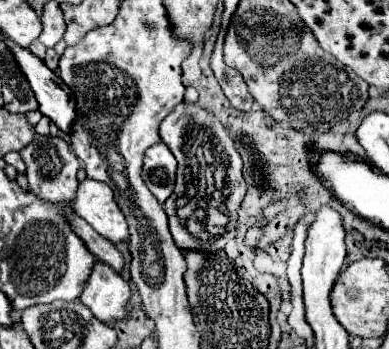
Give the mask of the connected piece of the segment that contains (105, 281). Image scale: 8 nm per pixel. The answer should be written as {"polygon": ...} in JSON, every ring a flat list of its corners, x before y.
{"polygon":[[97,263,79,299,99,321,123,321,129,317,131,287,109,265]]}

